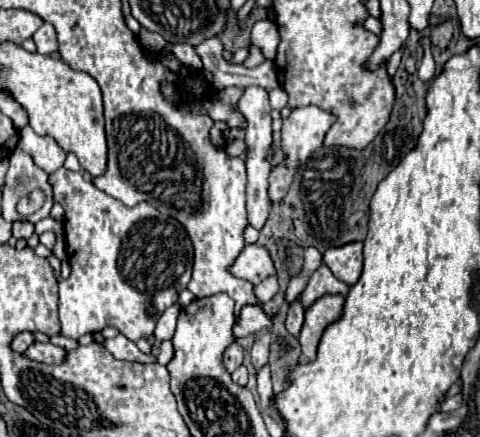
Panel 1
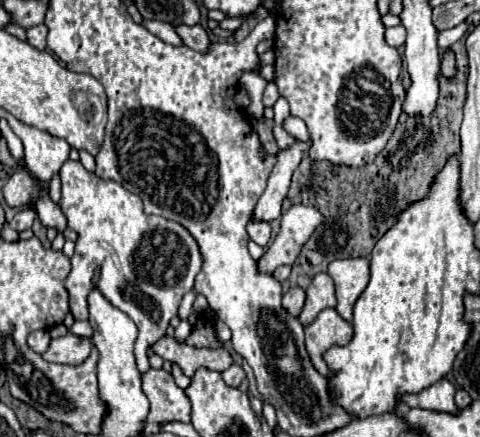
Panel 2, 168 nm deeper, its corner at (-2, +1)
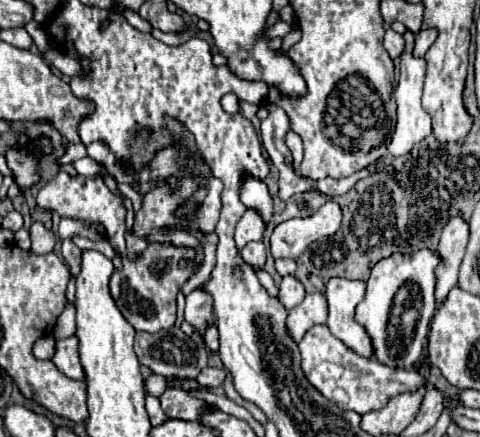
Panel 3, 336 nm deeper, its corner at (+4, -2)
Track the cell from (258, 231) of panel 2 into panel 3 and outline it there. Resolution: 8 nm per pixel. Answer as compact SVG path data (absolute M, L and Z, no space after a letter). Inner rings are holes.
M253 241L253 243L247 243L243 249L241 249L241 257L253 265L253 267L263 267L265 265L265 245L263 241Z

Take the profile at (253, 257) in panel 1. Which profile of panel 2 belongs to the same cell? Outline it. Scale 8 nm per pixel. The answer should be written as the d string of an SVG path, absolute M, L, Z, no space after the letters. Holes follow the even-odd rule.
M291 206L281 216L281 230L273 244L267 248L265 256L257 262L259 272L273 272L281 264L293 264L303 248L303 244L311 238L315 228L323 224L325 216L315 206Z

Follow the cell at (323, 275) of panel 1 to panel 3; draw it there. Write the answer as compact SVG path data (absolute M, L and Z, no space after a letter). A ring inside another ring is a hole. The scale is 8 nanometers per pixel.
M315 291L305 295L305 299L289 311L287 329L295 341L301 341L307 329L325 321L327 321L327 299L321 291Z

